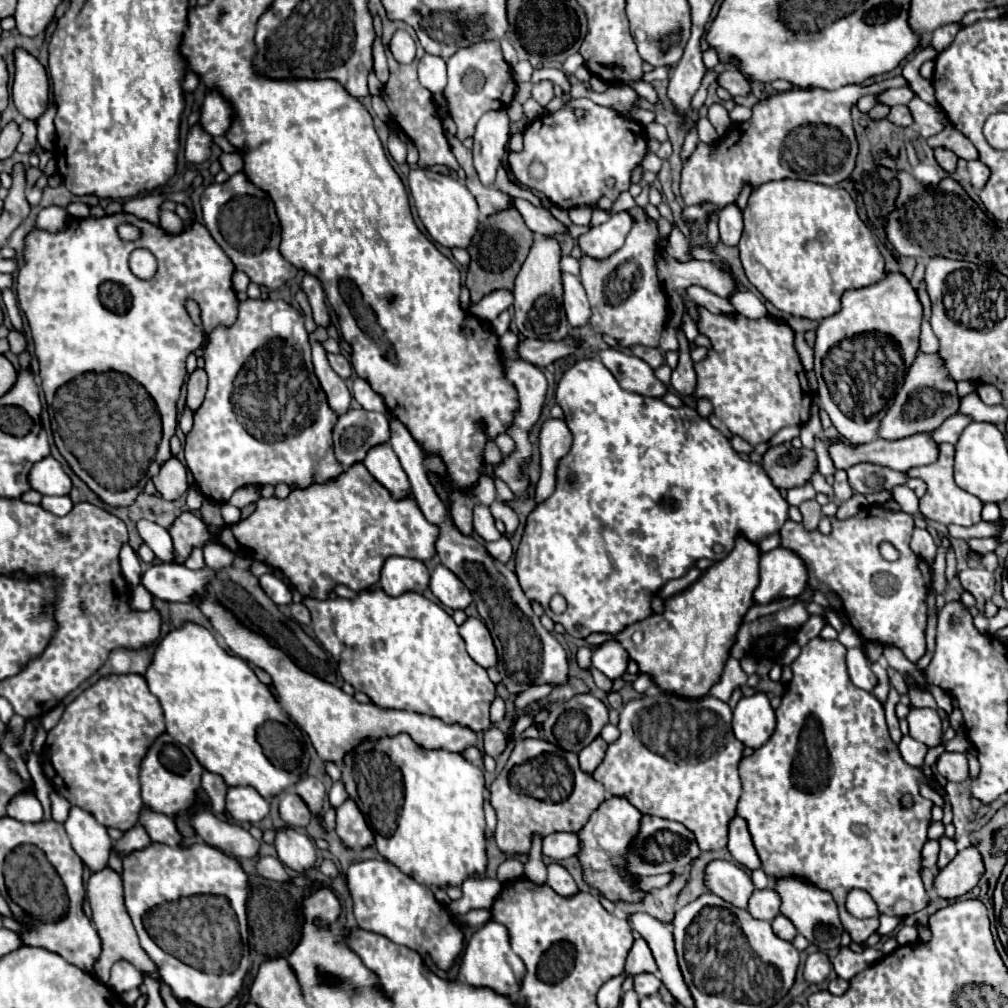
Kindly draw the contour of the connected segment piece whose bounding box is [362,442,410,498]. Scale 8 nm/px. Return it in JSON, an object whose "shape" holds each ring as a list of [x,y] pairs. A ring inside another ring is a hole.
{"shape":[[[378,444],[378,448],[370,448],[366,460],[362,460],[368,472],[390,490],[394,498],[404,498],[410,494],[410,482],[406,472],[402,470],[398,456],[390,448],[390,444]]]}

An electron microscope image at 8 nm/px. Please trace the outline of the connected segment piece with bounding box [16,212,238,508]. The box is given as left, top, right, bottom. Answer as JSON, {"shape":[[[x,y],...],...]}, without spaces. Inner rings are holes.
{"shape":[[[122,212],[122,214],[114,214],[114,216],[104,216],[104,218],[72,218],[72,220],[68,222],[66,230],[62,230],[62,232],[58,232],[58,234],[50,234],[50,232],[42,232],[42,230],[32,230],[32,232],[28,234],[28,238],[26,238],[26,250],[24,250],[24,266],[18,270],[18,286],[16,286],[16,294],[18,294],[18,304],[22,304],[22,312],[26,314],[28,324],[30,324],[30,330],[32,330],[34,355],[39,362],[39,377],[41,378],[42,388],[44,388],[44,396],[46,396],[46,403],[48,406],[52,404],[56,390],[58,390],[60,386],[64,386],[66,382],[70,382],[72,378],[76,378],[76,376],[80,376],[80,374],[86,374],[86,372],[98,372],[98,374],[102,374],[102,372],[114,370],[114,372],[126,374],[126,376],[130,376],[134,382],[142,384],[142,386],[146,388],[146,392],[154,398],[156,408],[158,408],[158,412],[160,412],[160,420],[162,420],[162,440],[160,440],[160,444],[158,444],[158,448],[156,448],[156,454],[154,454],[152,464],[148,466],[146,474],[142,474],[142,478],[140,478],[140,482],[138,482],[136,486],[132,486],[132,488],[128,488],[128,490],[124,490],[124,492],[114,492],[114,490],[108,490],[108,488],[98,486],[98,484],[96,484],[96,480],[94,480],[94,478],[90,478],[90,476],[80,468],[80,464],[76,462],[74,455],[67,451],[62,438],[57,432],[55,432],[58,425],[54,411],[49,411],[52,431],[54,432],[54,442],[60,454],[67,461],[70,468],[72,468],[74,474],[76,474],[76,476],[78,476],[78,478],[80,478],[80,480],[82,480],[82,482],[84,482],[84,484],[86,484],[88,488],[90,488],[90,490],[92,490],[92,492],[102,500],[102,502],[106,502],[108,506],[112,506],[112,508],[132,506],[132,504],[134,504],[134,500],[136,500],[136,496],[144,490],[146,482],[148,482],[152,476],[156,476],[156,474],[158,474],[160,466],[162,466],[166,460],[170,460],[170,438],[176,434],[176,402],[178,402],[180,388],[182,388],[182,384],[184,384],[184,376],[186,376],[186,356],[188,356],[190,352],[194,352],[194,350],[198,350],[198,348],[202,346],[202,340],[204,340],[202,330],[212,332],[216,326],[220,326],[220,324],[230,326],[230,324],[234,324],[234,320],[236,320],[238,298],[236,298],[236,294],[234,294],[234,290],[232,290],[232,274],[234,274],[234,264],[230,264],[230,258],[222,252],[222,248],[218,248],[218,244],[216,244],[216,242],[214,242],[214,238],[210,236],[210,232],[208,232],[202,224],[198,224],[198,222],[194,222],[194,224],[192,224],[192,228],[184,230],[182,234],[168,234],[168,232],[164,232],[160,226],[154,226],[154,224],[150,224],[150,222],[144,222],[144,220],[134,218],[132,214],[124,214],[124,212]],[[120,224],[132,224],[132,226],[140,228],[140,232],[142,232],[142,234],[140,234],[140,238],[138,238],[138,240],[130,240],[130,242],[122,240],[122,238],[118,236],[118,226],[120,226]],[[136,248],[146,248],[146,250],[150,250],[150,252],[156,256],[156,260],[158,260],[158,272],[156,272],[156,276],[154,276],[152,280],[140,280],[140,278],[136,278],[136,276],[130,272],[130,268],[128,268],[128,256],[130,256],[130,252],[132,252],[132,250],[136,250]],[[100,292],[116,292],[116,304],[126,304],[126,312],[118,314],[118,312],[112,312],[112,310],[104,308],[104,306],[102,306],[102,302],[100,302]],[[188,298],[190,298],[190,300],[194,300],[194,302],[200,306],[202,326],[192,324],[192,320],[190,320],[190,316],[188,316],[188,312],[186,312],[186,300],[188,300]]]}

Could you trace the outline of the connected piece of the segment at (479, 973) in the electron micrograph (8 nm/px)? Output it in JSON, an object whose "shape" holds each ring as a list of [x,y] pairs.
{"shape":[[[490,920],[482,926],[482,930],[478,930],[472,936],[472,940],[468,942],[468,952],[464,950],[464,954],[462,954],[460,974],[474,988],[490,988],[506,998],[514,998],[518,994],[518,988],[522,986],[522,976],[526,974],[526,968],[524,968],[522,960],[512,952],[510,934],[506,932],[504,924]]]}

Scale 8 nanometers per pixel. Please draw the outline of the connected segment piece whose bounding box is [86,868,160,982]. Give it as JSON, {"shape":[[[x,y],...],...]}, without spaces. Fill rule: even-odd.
{"shape":[[[110,868],[94,872],[86,884],[86,899],[90,902],[90,908],[92,908],[92,924],[98,932],[98,936],[100,936],[100,940],[102,940],[102,952],[100,952],[100,956],[94,962],[94,968],[92,968],[94,976],[100,982],[108,982],[112,964],[118,962],[118,960],[126,960],[136,970],[140,970],[144,974],[150,974],[152,978],[160,980],[158,968],[154,968],[154,964],[150,964],[150,958],[146,956],[146,952],[142,952],[142,946],[138,944],[138,934],[134,932],[132,920],[130,920],[130,916],[126,912],[126,906],[124,906],[120,876]]]}

